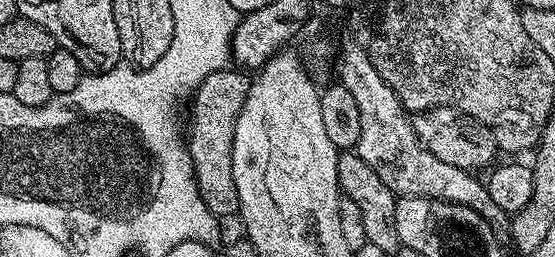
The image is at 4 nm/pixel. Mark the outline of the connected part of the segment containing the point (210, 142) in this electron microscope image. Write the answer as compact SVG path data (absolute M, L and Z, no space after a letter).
M235 67L213 71L195 88L195 118L191 121L191 137L187 141L187 152L195 164L195 178L201 199L213 211L216 217L226 219L235 217L239 211L237 183L233 183L233 135L241 107L249 95L251 81L246 72Z

